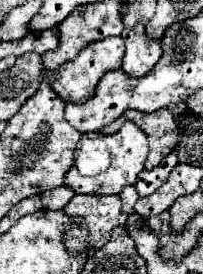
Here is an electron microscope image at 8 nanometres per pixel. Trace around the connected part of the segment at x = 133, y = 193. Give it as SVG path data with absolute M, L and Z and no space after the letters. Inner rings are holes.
M128 185L126 189L122 189L120 199L122 199L122 213L128 215L128 213L134 211L134 203L136 203L140 197L138 197L138 191L134 189L134 185Z

